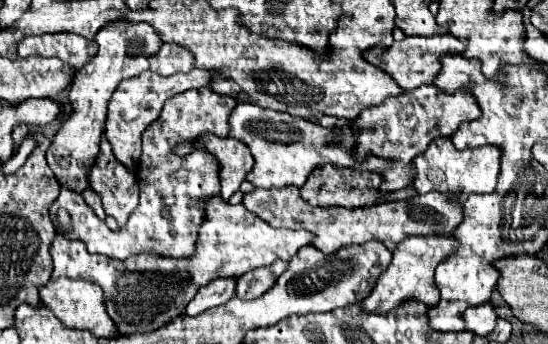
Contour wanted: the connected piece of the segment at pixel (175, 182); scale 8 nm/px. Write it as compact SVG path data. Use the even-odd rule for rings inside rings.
M201 88L201 90L187 90L183 94L177 94L173 96L169 102L165 102L163 106L163 112L161 116L157 118L157 122L149 124L145 128L145 132L141 134L141 140L143 140L143 156L141 156L141 164L137 168L137 182L139 182L139 188L141 188L141 200L139 200L139 206L137 210L131 214L129 222L125 228L119 228L119 230L109 230L105 226L103 220L99 220L93 210L89 206L85 206L85 200L81 194L73 192L73 190L65 190L61 188L61 194L59 198L53 202L49 214L51 214L51 222L55 226L57 232L63 232L67 238L71 240L81 240L87 250L91 254L103 254L103 256L109 256L109 258L117 258L117 260L125 260L133 254L141 254L141 252L155 252L159 256L171 256L171 258L183 258L183 256L191 256L195 252L195 240L197 240L197 230L203 222L203 208L205 208L205 202L207 198L219 194L219 166L217 166L217 160L203 152L203 150L193 150L189 156L185 158L179 158L175 156L171 150L183 142L193 142L197 136L205 134L205 132L211 132L211 134L217 134L217 136L227 136L229 132L229 114L231 110L235 108L235 100L229 98L229 96L219 96L215 94L211 88ZM63 208L69 212L71 216L71 222L67 228L63 228L59 222L57 222L57 210Z

